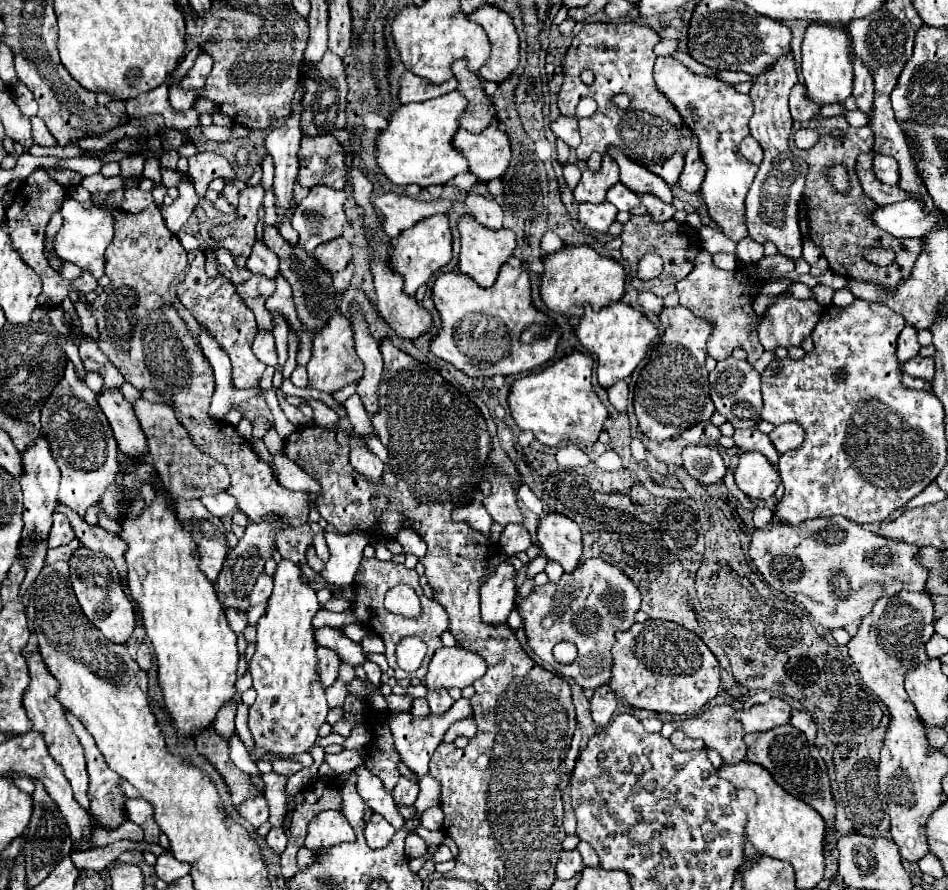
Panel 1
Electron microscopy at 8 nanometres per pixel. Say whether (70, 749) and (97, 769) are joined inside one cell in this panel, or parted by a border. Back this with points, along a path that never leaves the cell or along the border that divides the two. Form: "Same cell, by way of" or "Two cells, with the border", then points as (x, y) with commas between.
Two cells, with the border (67, 712), (66, 718), (72, 725), (80, 744), (85, 750), (87, 773), (89, 776), (89, 793), (91, 796), (91, 815)

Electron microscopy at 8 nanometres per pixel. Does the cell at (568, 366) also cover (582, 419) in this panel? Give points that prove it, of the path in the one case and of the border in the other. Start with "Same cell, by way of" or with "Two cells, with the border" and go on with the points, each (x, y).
Same cell, by way of (569, 393), (589, 413)

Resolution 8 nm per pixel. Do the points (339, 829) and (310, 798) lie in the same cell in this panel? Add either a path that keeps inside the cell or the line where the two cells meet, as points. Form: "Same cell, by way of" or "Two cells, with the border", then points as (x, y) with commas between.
Two cells, with the border (305, 845), (305, 835), (307, 835), (308, 824), (312, 821), (312, 818), (316, 816), (316, 814), (319, 814), (322, 810), (341, 810)

